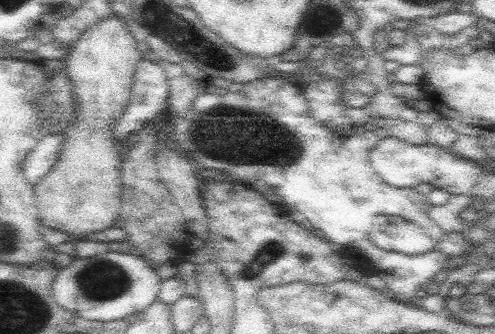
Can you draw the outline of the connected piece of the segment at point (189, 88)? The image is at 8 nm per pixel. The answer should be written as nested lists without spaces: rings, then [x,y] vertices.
[[[150,49],[144,51],[144,59],[151,60],[159,64],[166,71],[169,80],[169,111],[173,115],[184,116],[192,110],[194,100],[198,98],[198,94],[204,92],[200,82],[184,71],[181,64],[174,64],[162,60],[155,52]]]

